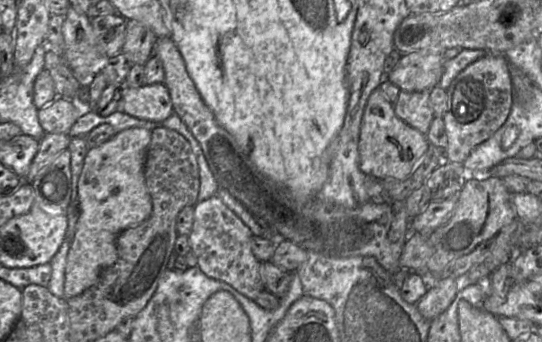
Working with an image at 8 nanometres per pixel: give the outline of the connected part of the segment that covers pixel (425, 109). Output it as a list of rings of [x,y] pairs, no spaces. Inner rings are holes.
[[[400,90],[398,98],[393,104],[393,110],[399,119],[423,135],[428,132],[434,118],[429,102],[429,91]]]

